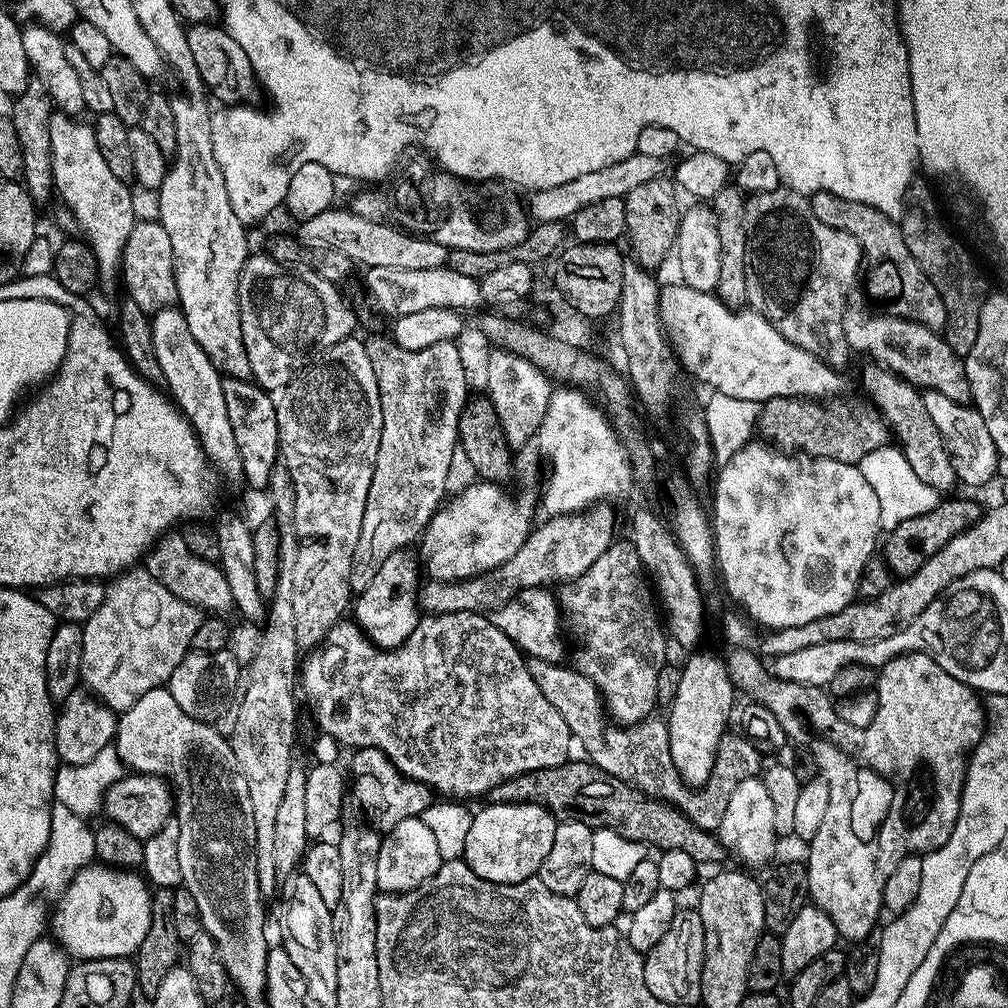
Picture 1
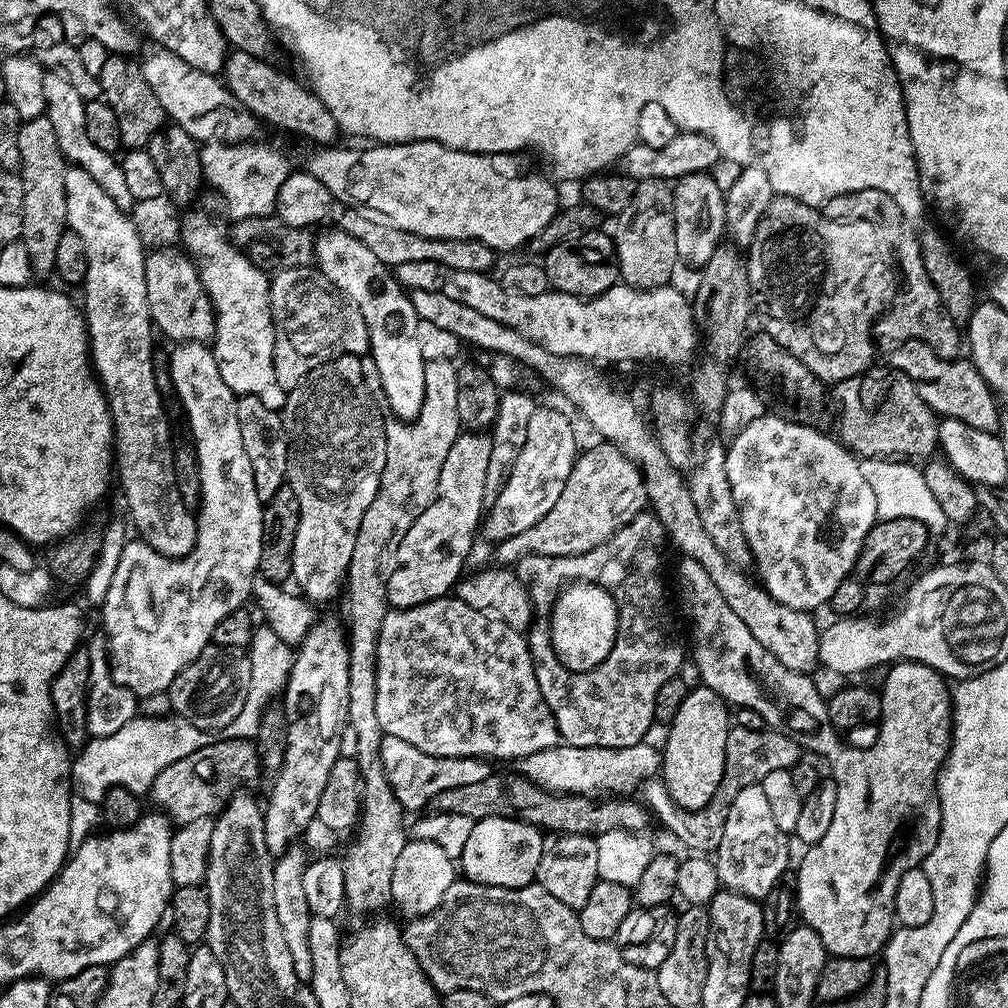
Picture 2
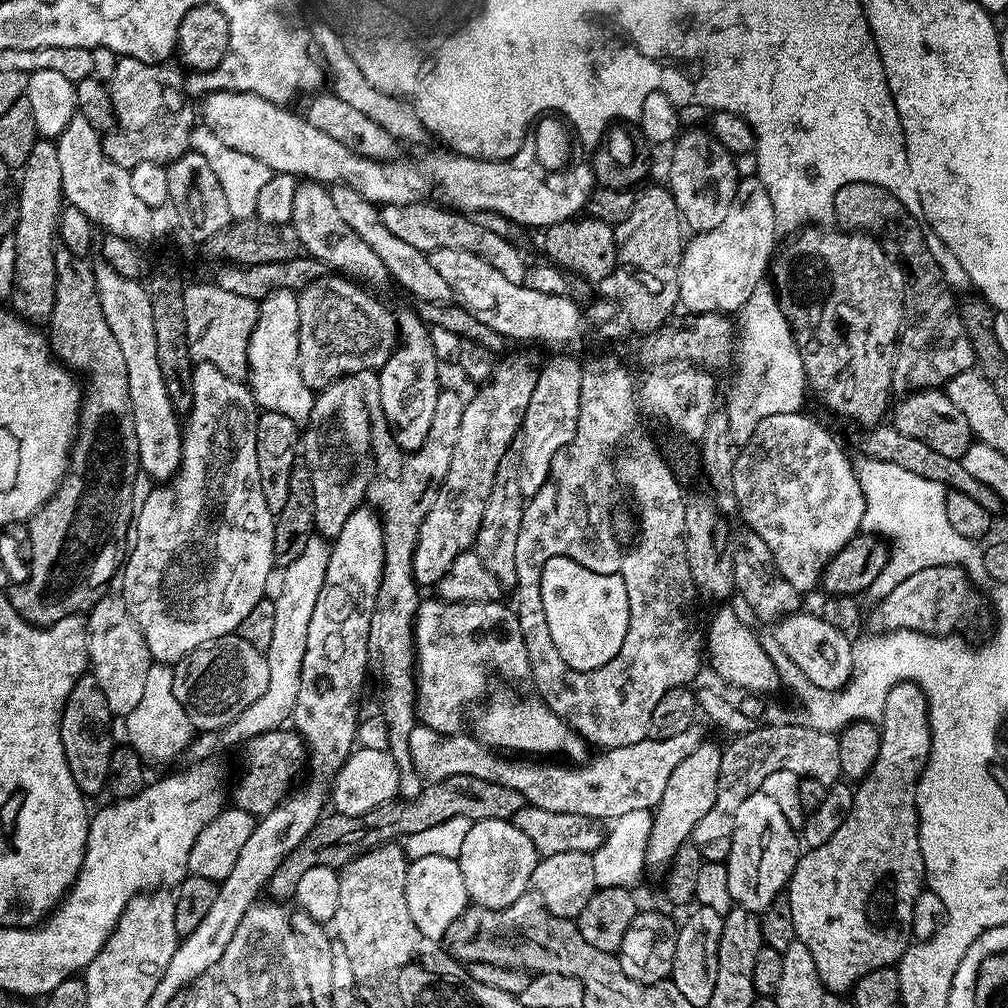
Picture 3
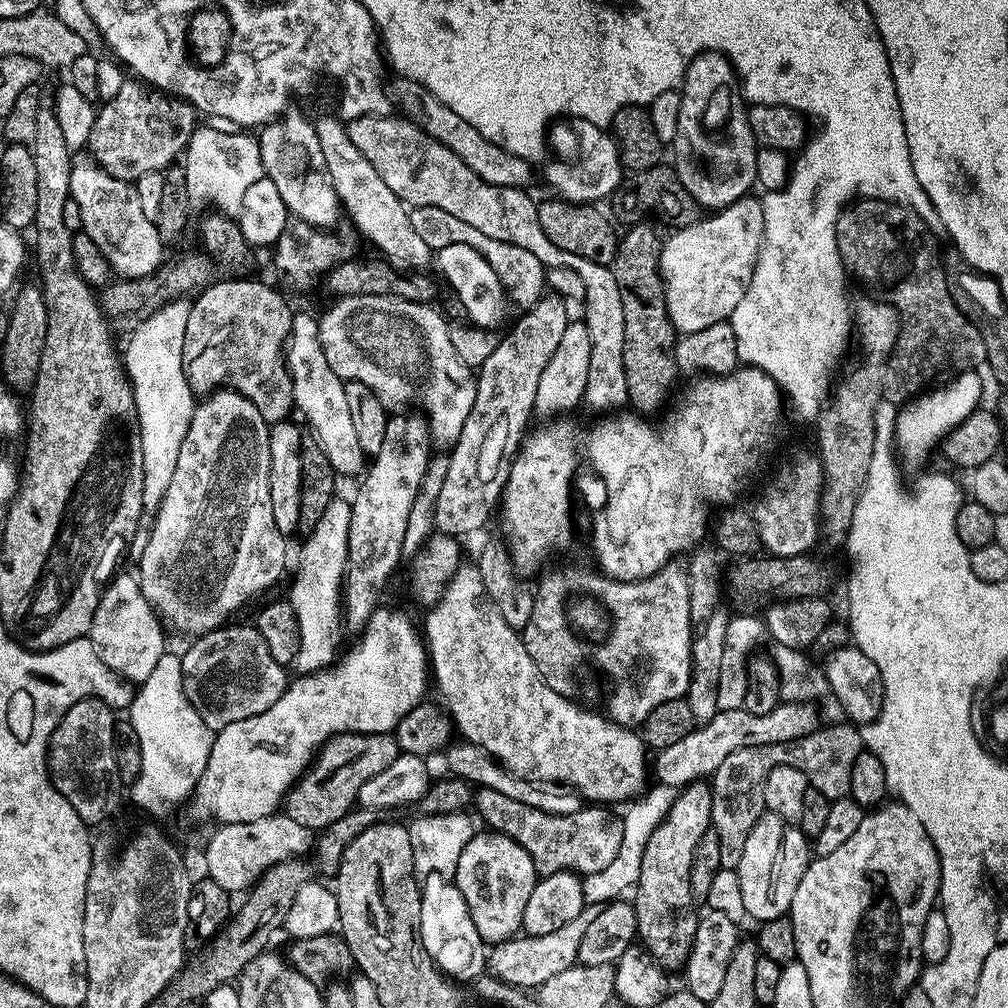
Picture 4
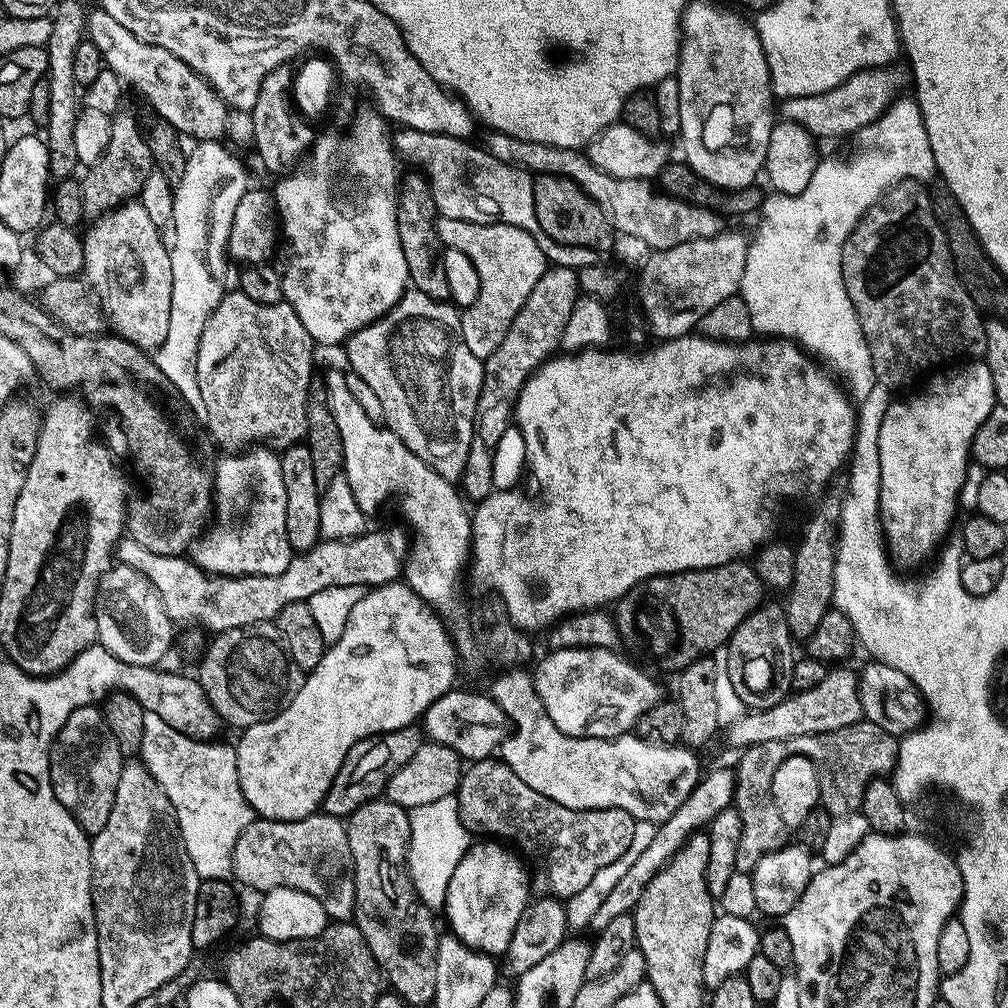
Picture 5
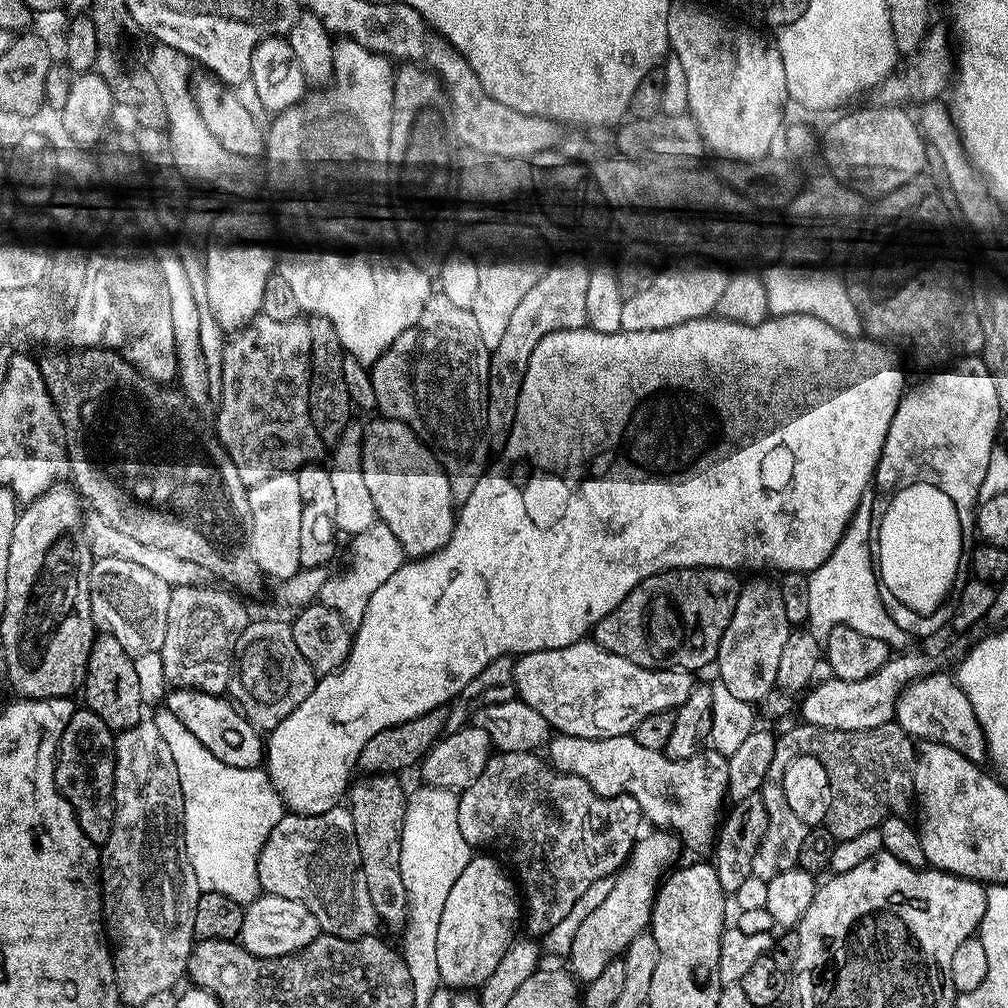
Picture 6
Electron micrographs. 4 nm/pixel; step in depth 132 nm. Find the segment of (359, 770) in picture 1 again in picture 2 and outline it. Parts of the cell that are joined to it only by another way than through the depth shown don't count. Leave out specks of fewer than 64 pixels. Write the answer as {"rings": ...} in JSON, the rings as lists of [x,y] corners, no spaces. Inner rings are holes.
{"rings":[[[381,735],[380,757],[386,770],[386,778],[398,798],[398,802],[409,813],[419,813],[427,809],[435,796],[442,790],[454,790],[454,786],[466,786],[473,782],[482,782],[493,775],[494,768],[487,760],[478,758],[438,758],[434,754],[426,754],[418,750],[418,746],[410,746],[410,742],[402,742],[402,738]]]}

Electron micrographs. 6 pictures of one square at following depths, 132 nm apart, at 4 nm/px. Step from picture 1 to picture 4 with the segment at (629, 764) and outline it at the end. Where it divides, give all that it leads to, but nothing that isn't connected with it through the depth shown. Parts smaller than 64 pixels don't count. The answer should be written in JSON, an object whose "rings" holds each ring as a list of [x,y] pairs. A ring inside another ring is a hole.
{"rings":[[[836,722],[821,726],[808,736],[802,736],[788,744],[746,746],[742,750],[734,750],[734,754],[729,754],[726,762],[722,762],[722,766],[718,766],[718,770],[710,777],[710,826],[718,834],[718,847],[722,850],[721,868],[736,868],[738,862],[742,862],[746,838],[750,838],[750,830],[754,830],[754,826],[766,811],[764,791],[770,770],[774,770],[780,764],[790,764],[802,770],[804,766],[814,766],[814,776],[808,779],[809,783],[820,784],[818,792],[824,790],[826,798],[835,801],[848,796],[854,761],[863,751],[865,746],[861,733],[851,723]]]}

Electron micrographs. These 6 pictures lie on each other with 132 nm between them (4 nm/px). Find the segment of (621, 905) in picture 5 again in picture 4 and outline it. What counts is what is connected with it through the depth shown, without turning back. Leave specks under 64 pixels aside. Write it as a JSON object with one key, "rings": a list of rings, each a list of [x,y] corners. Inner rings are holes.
{"rings":[[[587,904],[573,920],[565,923],[554,932],[549,932],[542,937],[516,936],[511,940],[503,940],[502,943],[493,945],[488,952],[489,971],[497,979],[506,981],[512,987],[521,990],[539,988],[550,978],[554,978],[555,975],[577,963],[578,947],[581,946],[582,937],[586,934],[587,927],[598,918],[603,909],[604,904]]]}

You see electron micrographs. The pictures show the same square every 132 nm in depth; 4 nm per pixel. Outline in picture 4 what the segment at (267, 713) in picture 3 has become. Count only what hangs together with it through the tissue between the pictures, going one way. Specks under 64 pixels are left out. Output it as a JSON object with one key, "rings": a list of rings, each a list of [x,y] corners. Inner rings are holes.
{"rings":[[[334,498],[330,502],[318,524],[306,536],[304,549],[300,552],[300,569],[297,570],[296,581],[292,584],[290,599],[298,618],[300,635],[294,668],[300,674],[318,672],[329,667],[338,656],[336,647],[340,644],[340,632],[342,633],[342,576],[332,568],[347,569],[348,550],[338,550],[334,546],[334,530],[336,518],[346,518],[346,512],[352,512],[351,503],[347,499],[340,499]]]}

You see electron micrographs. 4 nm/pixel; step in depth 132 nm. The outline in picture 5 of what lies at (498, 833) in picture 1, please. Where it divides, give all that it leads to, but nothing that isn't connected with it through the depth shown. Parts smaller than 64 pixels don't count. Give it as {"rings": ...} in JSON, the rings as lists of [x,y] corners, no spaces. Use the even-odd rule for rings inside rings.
{"rings":[[[500,842],[476,843],[469,847],[454,870],[454,878],[450,878],[442,915],[452,927],[449,928],[451,935],[458,937],[467,948],[500,958],[510,945],[518,918],[530,903],[530,872],[511,847]]]}

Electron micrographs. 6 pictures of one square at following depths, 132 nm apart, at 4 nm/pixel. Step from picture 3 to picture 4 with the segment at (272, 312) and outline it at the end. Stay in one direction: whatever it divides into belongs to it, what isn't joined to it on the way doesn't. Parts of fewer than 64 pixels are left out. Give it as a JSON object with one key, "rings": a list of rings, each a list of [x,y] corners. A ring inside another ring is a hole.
{"rings":[[[297,311],[292,317],[292,335],[288,337],[286,345],[286,363],[288,372],[292,376],[292,402],[297,413],[308,419],[309,428],[320,444],[320,448],[326,454],[333,470],[339,477],[361,475],[366,466],[364,451],[358,445],[358,436],[355,433],[354,424],[351,421],[350,406],[346,403],[345,381],[334,374],[326,360],[326,354],[322,351],[320,340],[319,321],[315,315],[308,312]]]}

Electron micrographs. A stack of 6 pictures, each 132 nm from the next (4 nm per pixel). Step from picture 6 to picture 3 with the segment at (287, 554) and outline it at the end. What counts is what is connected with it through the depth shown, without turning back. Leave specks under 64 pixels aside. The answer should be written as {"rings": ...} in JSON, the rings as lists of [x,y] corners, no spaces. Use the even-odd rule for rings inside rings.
{"rings":[[[196,364],[192,370],[192,413],[186,418],[186,427],[182,432],[182,439],[184,441],[184,449],[182,450],[182,458],[180,459],[180,471],[176,473],[174,479],[171,481],[170,487],[172,492],[160,492],[160,490],[154,490],[149,495],[146,502],[143,503],[142,514],[138,514],[134,517],[134,539],[131,541],[132,553],[127,556],[122,564],[122,576],[124,572],[124,592],[122,591],[122,598],[126,602],[126,606],[130,610],[130,614],[134,618],[134,622],[142,630],[142,634],[146,638],[146,646],[150,650],[153,661],[157,664],[167,664],[169,666],[175,665],[177,660],[183,660],[189,652],[203,648],[205,644],[212,644],[218,638],[223,636],[233,635],[239,629],[242,618],[246,618],[246,614],[250,614],[250,610],[254,610],[254,606],[258,606],[260,600],[265,599],[266,593],[264,592],[268,588],[268,579],[272,576],[272,568],[276,564],[275,556],[275,519],[274,514],[270,510],[270,506],[266,506],[266,494],[262,494],[262,478],[258,474],[258,442],[256,441],[256,422],[258,419],[258,405],[256,400],[252,396],[251,387],[247,383],[241,382],[237,377],[227,376],[222,374],[222,370],[218,370],[218,366],[210,366],[209,364]]]}

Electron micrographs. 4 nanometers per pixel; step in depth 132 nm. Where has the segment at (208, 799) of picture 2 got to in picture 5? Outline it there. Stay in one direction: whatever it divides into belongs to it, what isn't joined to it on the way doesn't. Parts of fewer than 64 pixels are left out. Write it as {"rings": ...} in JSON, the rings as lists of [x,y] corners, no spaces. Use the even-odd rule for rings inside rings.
{"rings":[[[419,727],[399,728],[398,730],[390,730],[383,732],[377,736],[366,738],[349,750],[346,758],[342,762],[342,766],[338,770],[338,774],[334,778],[334,782],[330,786],[330,790],[324,795],[322,805],[323,811],[331,816],[339,816],[347,818],[352,815],[354,810],[358,810],[360,804],[365,804],[367,800],[375,800],[387,789],[390,778],[398,770],[402,770],[402,766],[406,766],[406,762],[410,762],[410,758],[414,758],[414,754],[418,754],[422,743],[422,732]]]}

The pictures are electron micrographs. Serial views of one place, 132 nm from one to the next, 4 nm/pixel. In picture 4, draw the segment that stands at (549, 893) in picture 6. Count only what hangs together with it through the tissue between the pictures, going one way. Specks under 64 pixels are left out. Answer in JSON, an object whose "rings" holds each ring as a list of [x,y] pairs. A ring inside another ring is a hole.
{"rings":[[[480,788],[474,796],[475,815],[485,820],[487,827],[493,832],[500,832],[514,842],[518,842],[530,854],[537,873],[541,877],[554,874],[556,871],[570,871],[581,877],[594,874],[598,870],[610,866],[614,858],[618,858],[618,849],[622,846],[624,821],[619,815],[612,813],[608,806],[581,806],[574,814],[548,814],[542,810],[534,810],[534,806],[526,806],[526,802],[518,802],[506,794],[498,794],[498,790]]]}

